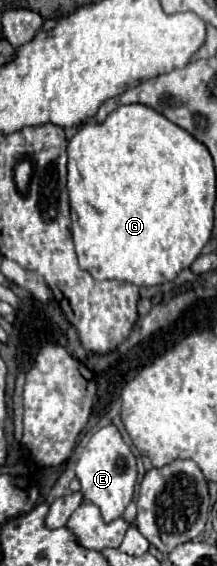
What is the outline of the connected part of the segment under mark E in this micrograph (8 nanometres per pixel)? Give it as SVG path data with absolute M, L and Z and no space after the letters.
M108 424L104 428L100 428L96 434L92 434L90 442L86 444L86 448L76 464L76 478L82 484L84 498L94 502L100 508L102 518L106 522L112 522L124 514L124 508L128 506L128 502L134 496L136 476L138 476L136 458L132 456L132 450L128 448L128 444L124 442L122 434L118 432L118 428L114 424Z

